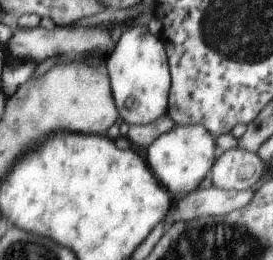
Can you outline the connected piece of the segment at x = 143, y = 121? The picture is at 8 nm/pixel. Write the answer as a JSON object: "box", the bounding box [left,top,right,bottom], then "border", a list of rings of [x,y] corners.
{"box":[105,26,172,125],"border":[[[133,26],[120,36],[105,58],[106,72],[111,78],[111,89],[124,121],[131,125],[147,125],[168,114],[172,88],[167,43],[154,35],[148,26]]]}

